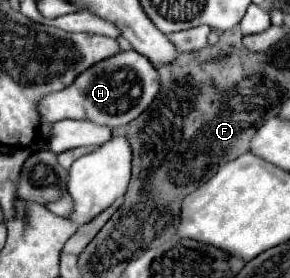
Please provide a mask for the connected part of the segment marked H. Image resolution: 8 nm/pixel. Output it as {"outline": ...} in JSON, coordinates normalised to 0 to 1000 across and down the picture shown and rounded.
{"outline":[[[421,180],[386,209],[359,209],[317,230],[234,317],[159,338],[131,367],[138,446],[186,446],[200,432],[248,424],[248,432],[310,432],[393,468],[476,424],[538,353],[545,324],[552,324],[552,273],[545,252],[524,237],[524,223],[510,223],[510,209],[497,209],[469,180],[434,187]]]}

